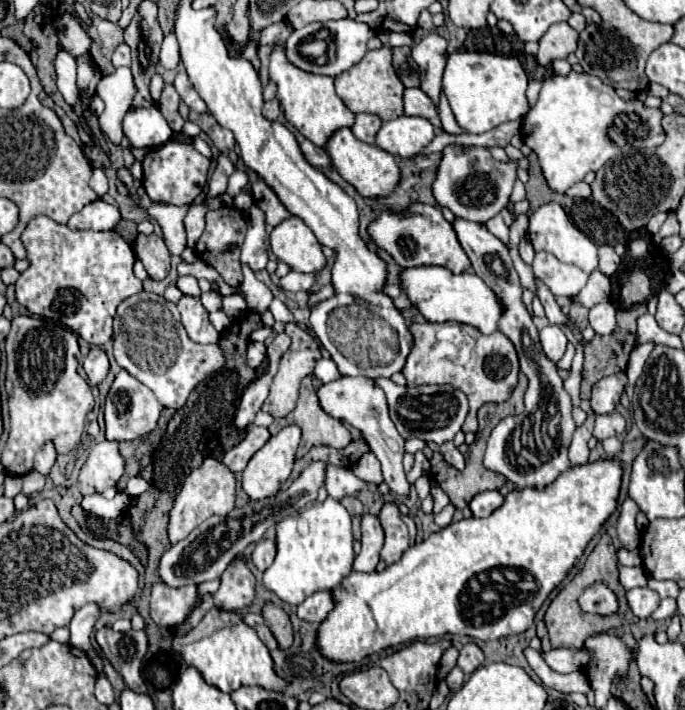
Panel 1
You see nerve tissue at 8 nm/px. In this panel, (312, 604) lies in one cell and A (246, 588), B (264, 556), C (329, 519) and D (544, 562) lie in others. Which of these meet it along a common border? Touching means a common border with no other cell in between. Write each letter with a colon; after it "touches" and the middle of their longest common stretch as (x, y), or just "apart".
A: apart
B: apart
C: touches (313, 594)
D: touches (330, 609)

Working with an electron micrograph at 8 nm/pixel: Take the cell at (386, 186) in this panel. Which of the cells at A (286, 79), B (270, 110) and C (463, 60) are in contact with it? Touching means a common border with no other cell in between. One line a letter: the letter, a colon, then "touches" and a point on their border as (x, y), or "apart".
A: touches (334, 133)
B: apart
C: apart

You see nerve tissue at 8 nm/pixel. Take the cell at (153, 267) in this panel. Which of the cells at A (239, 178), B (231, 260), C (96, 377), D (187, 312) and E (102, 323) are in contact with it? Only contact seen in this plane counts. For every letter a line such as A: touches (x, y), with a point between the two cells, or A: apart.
A: apart
B: apart
C: apart
D: apart
E: touches (134, 251)

